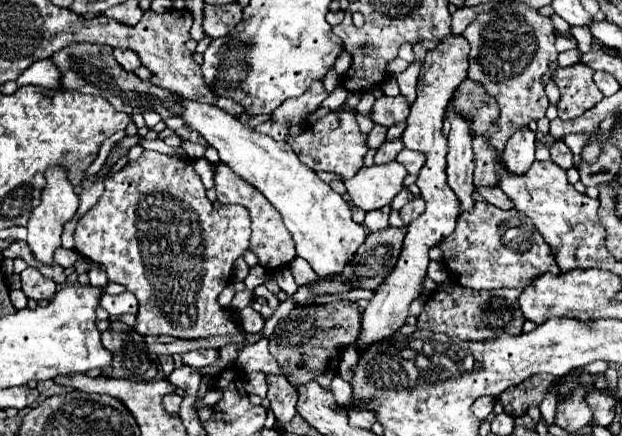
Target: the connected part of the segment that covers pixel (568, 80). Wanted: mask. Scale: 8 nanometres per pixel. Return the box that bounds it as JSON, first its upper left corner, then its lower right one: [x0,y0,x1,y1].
[552,63,602,121]

